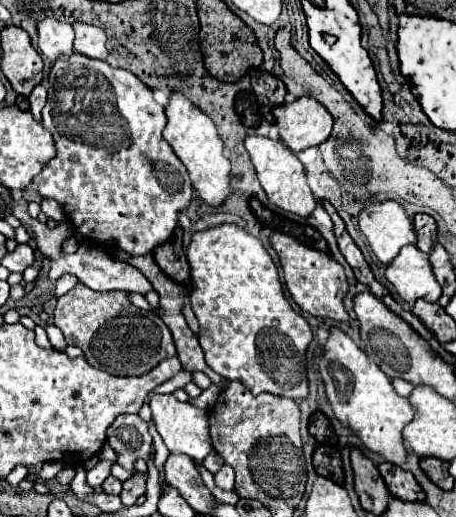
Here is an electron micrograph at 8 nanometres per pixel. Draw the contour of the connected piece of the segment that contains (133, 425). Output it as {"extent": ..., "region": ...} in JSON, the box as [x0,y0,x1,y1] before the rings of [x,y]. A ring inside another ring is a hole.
{"extent":[108,415,152,471],"region":[[[118,415],[116,421],[108,427],[108,445],[120,453],[118,463],[134,471],[134,459],[142,457],[148,459],[150,455],[150,445],[152,445],[152,435],[148,433],[148,423],[142,421],[138,415]]]}

